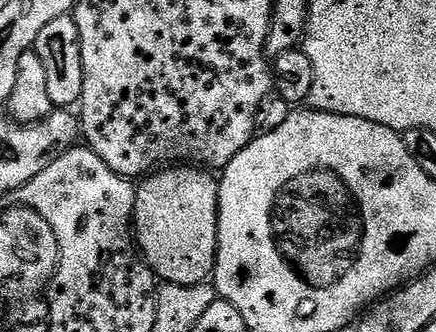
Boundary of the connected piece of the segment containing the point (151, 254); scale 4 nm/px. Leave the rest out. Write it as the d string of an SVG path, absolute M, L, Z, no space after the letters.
M163 168L152 173L143 184L135 192L133 219L133 234L143 261L151 267L156 279L163 282L188 286L208 281L215 273L215 253L219 247L218 181L202 168Z

